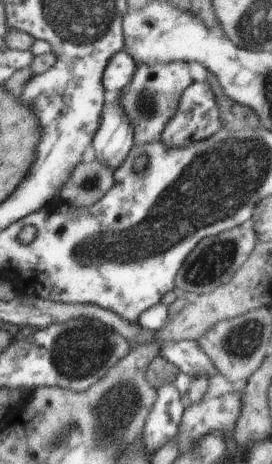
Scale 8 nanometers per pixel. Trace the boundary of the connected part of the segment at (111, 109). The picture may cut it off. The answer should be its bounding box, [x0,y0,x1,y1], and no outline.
[93,92,135,172]

